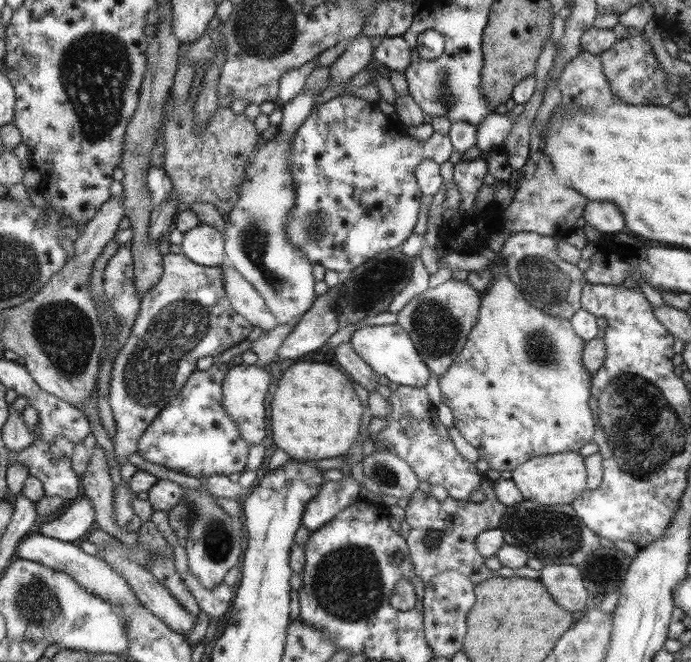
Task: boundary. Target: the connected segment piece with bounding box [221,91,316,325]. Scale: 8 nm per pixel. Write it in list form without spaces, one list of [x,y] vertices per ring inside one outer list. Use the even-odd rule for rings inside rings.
[[[301,91],[282,106],[281,123],[272,129],[272,138],[249,159],[236,204],[227,212],[222,226],[226,264],[257,291],[277,325],[300,318],[315,300],[310,258],[286,235],[286,220],[297,197],[297,186],[290,173],[290,140],[309,117],[315,97],[314,93]]]

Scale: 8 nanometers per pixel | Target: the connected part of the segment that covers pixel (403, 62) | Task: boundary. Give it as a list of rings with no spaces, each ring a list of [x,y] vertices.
[[[383,37],[372,58],[387,69],[402,73],[409,67],[411,50],[402,37]]]

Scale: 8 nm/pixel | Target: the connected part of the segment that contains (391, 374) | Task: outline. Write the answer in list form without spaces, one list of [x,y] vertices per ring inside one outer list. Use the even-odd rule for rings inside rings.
[[[397,323],[386,325],[357,326],[349,339],[353,352],[372,369],[381,381],[396,387],[412,386],[423,388],[430,375],[423,359],[417,354],[415,344],[412,342],[408,331]]]

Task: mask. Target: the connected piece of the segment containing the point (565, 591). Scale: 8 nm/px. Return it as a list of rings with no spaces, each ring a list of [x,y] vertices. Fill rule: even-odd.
[[[569,564],[543,565],[540,569],[539,582],[549,588],[549,594],[569,613],[584,611],[587,593],[581,582],[578,568]]]

